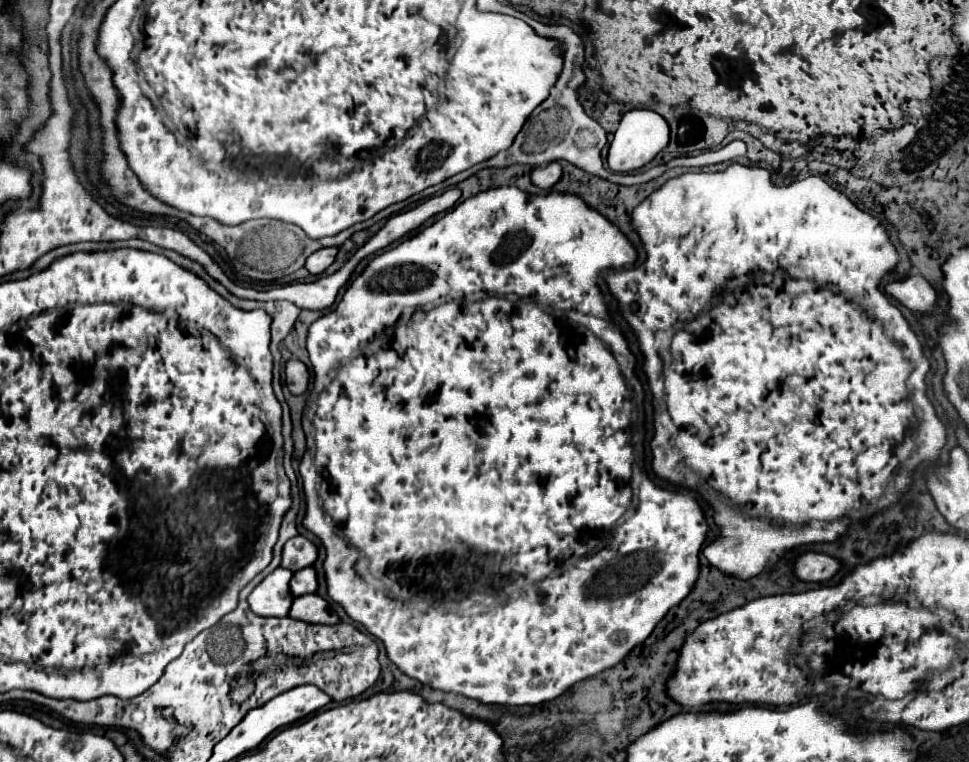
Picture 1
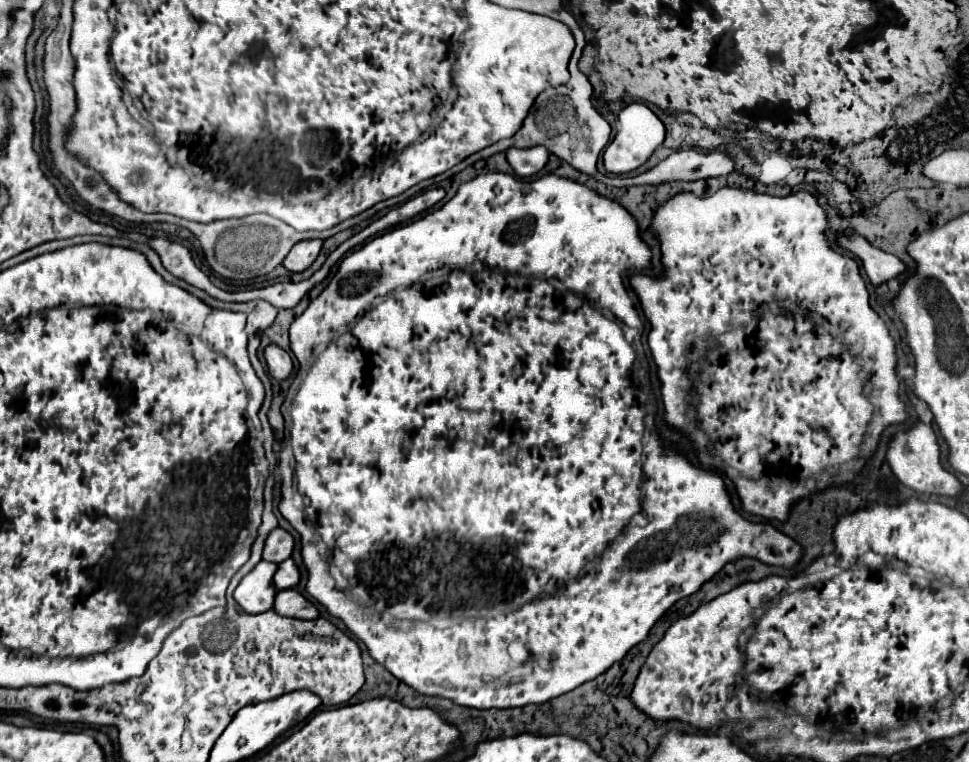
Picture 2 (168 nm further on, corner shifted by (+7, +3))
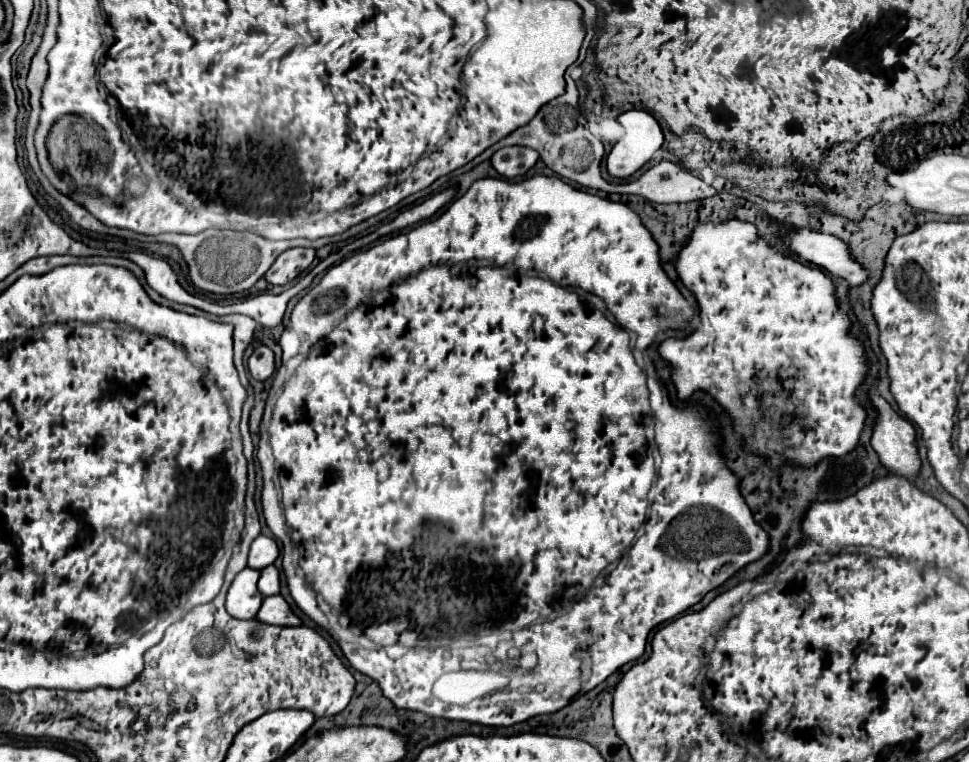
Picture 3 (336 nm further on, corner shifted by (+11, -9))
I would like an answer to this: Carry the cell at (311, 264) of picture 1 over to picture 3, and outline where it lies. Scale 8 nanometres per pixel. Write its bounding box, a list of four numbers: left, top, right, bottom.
[264,248,314,286]

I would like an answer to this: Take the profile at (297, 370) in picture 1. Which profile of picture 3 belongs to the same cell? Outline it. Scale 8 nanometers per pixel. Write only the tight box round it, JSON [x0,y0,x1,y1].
[248,346,274,380]

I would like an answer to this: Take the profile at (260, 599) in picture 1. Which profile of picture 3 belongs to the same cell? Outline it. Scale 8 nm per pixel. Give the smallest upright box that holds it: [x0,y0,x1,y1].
[226,568,264,620]

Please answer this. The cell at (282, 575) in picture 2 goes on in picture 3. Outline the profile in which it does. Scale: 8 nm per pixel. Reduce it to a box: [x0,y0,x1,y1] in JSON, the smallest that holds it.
[258,566,280,596]

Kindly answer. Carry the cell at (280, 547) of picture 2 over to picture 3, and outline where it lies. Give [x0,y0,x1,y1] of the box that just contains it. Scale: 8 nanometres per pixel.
[248,536,278,570]

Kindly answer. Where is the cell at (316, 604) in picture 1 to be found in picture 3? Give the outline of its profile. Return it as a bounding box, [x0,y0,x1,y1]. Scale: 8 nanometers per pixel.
[256,594,300,626]

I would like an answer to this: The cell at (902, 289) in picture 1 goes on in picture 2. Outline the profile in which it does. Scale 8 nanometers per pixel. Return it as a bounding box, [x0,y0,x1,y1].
[836,232,908,286]

